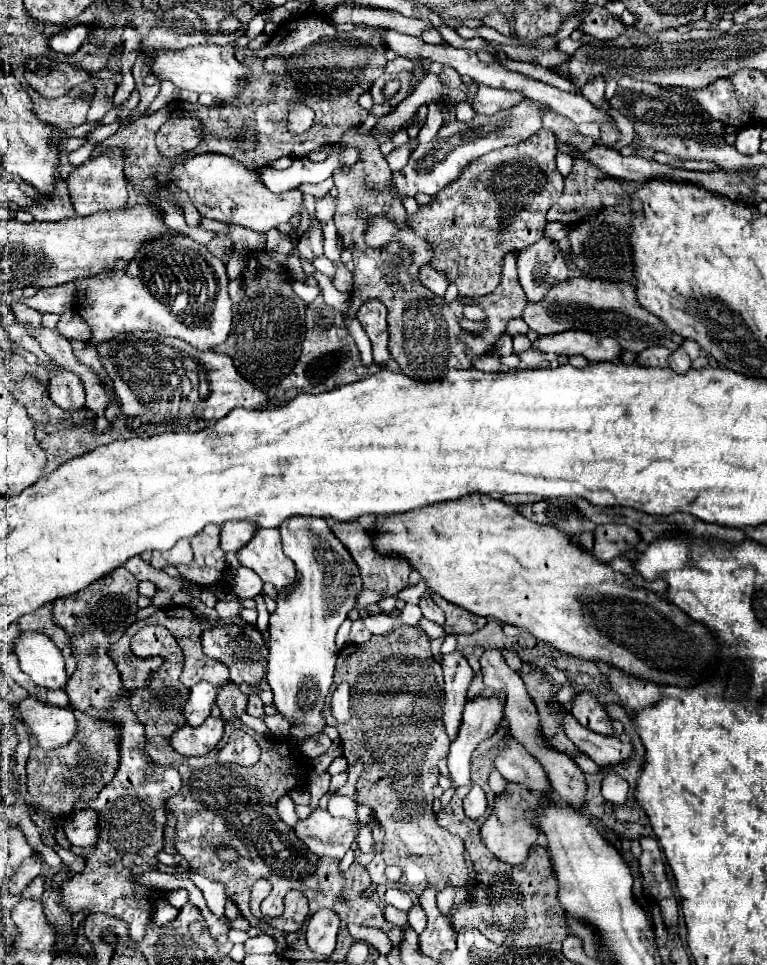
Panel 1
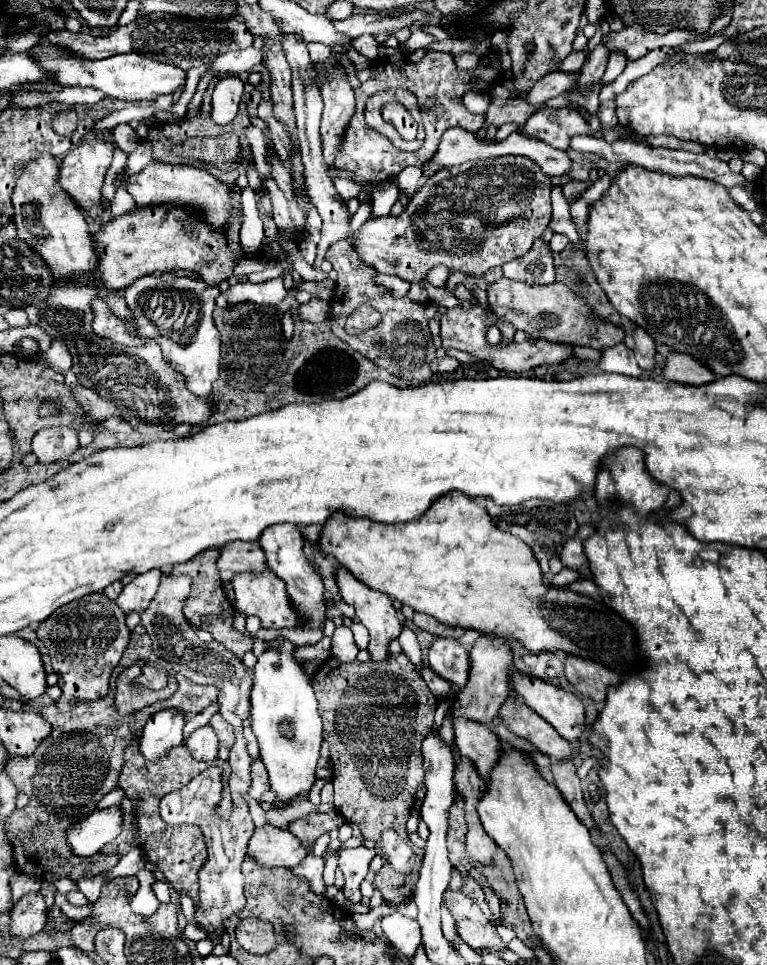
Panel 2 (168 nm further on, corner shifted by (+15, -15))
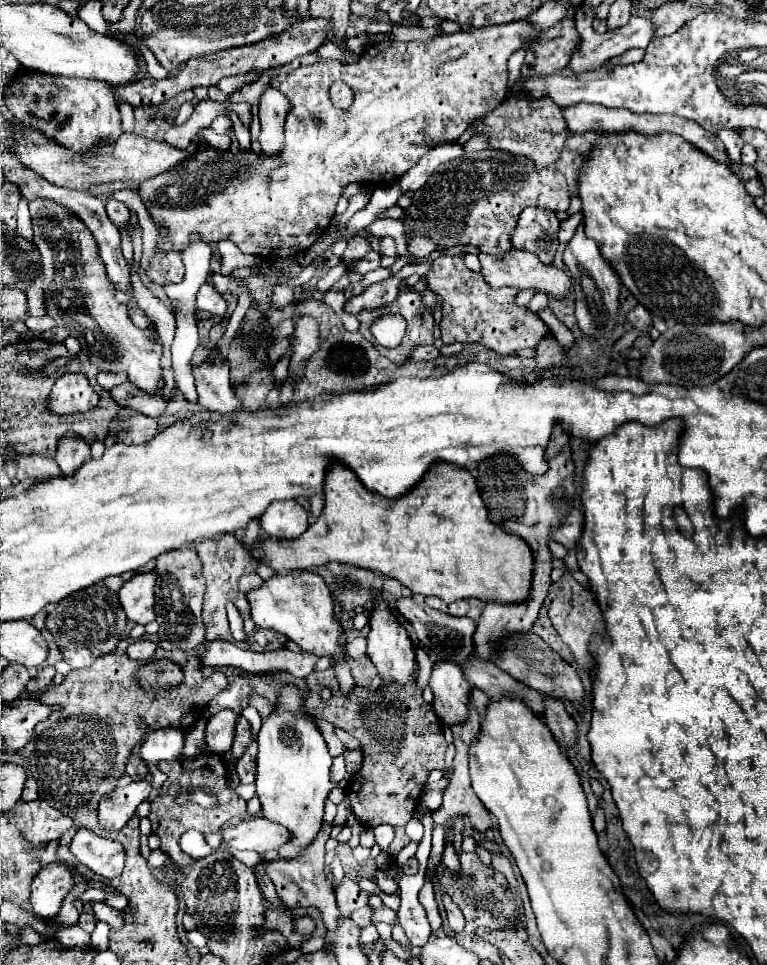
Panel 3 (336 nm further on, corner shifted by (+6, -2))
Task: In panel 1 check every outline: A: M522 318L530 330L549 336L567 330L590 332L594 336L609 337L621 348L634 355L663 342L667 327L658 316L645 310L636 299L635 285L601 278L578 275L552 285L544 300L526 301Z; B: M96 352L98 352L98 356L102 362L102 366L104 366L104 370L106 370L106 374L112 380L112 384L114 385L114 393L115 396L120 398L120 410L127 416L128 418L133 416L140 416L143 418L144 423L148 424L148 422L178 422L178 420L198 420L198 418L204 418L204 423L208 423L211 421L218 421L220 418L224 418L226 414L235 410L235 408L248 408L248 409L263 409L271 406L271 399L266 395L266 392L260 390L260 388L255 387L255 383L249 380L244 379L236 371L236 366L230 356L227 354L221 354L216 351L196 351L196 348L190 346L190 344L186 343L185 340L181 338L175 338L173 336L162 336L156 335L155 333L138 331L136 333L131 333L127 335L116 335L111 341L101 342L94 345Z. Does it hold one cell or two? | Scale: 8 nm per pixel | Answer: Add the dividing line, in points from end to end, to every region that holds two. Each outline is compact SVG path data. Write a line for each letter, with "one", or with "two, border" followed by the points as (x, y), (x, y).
A: one
B: one

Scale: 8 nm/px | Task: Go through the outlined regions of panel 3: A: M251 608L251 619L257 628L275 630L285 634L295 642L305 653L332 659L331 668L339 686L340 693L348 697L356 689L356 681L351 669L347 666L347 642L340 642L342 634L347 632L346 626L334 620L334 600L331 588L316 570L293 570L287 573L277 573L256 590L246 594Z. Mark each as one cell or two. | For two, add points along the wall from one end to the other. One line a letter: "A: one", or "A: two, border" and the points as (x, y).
A: one

